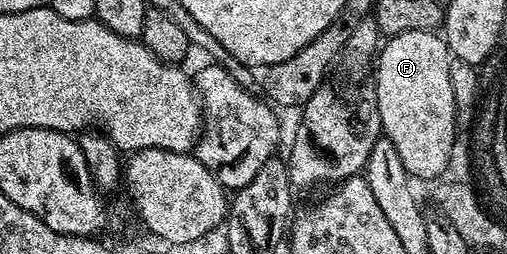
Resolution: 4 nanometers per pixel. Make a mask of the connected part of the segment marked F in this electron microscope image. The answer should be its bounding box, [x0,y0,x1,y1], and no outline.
[373,31,457,180]

